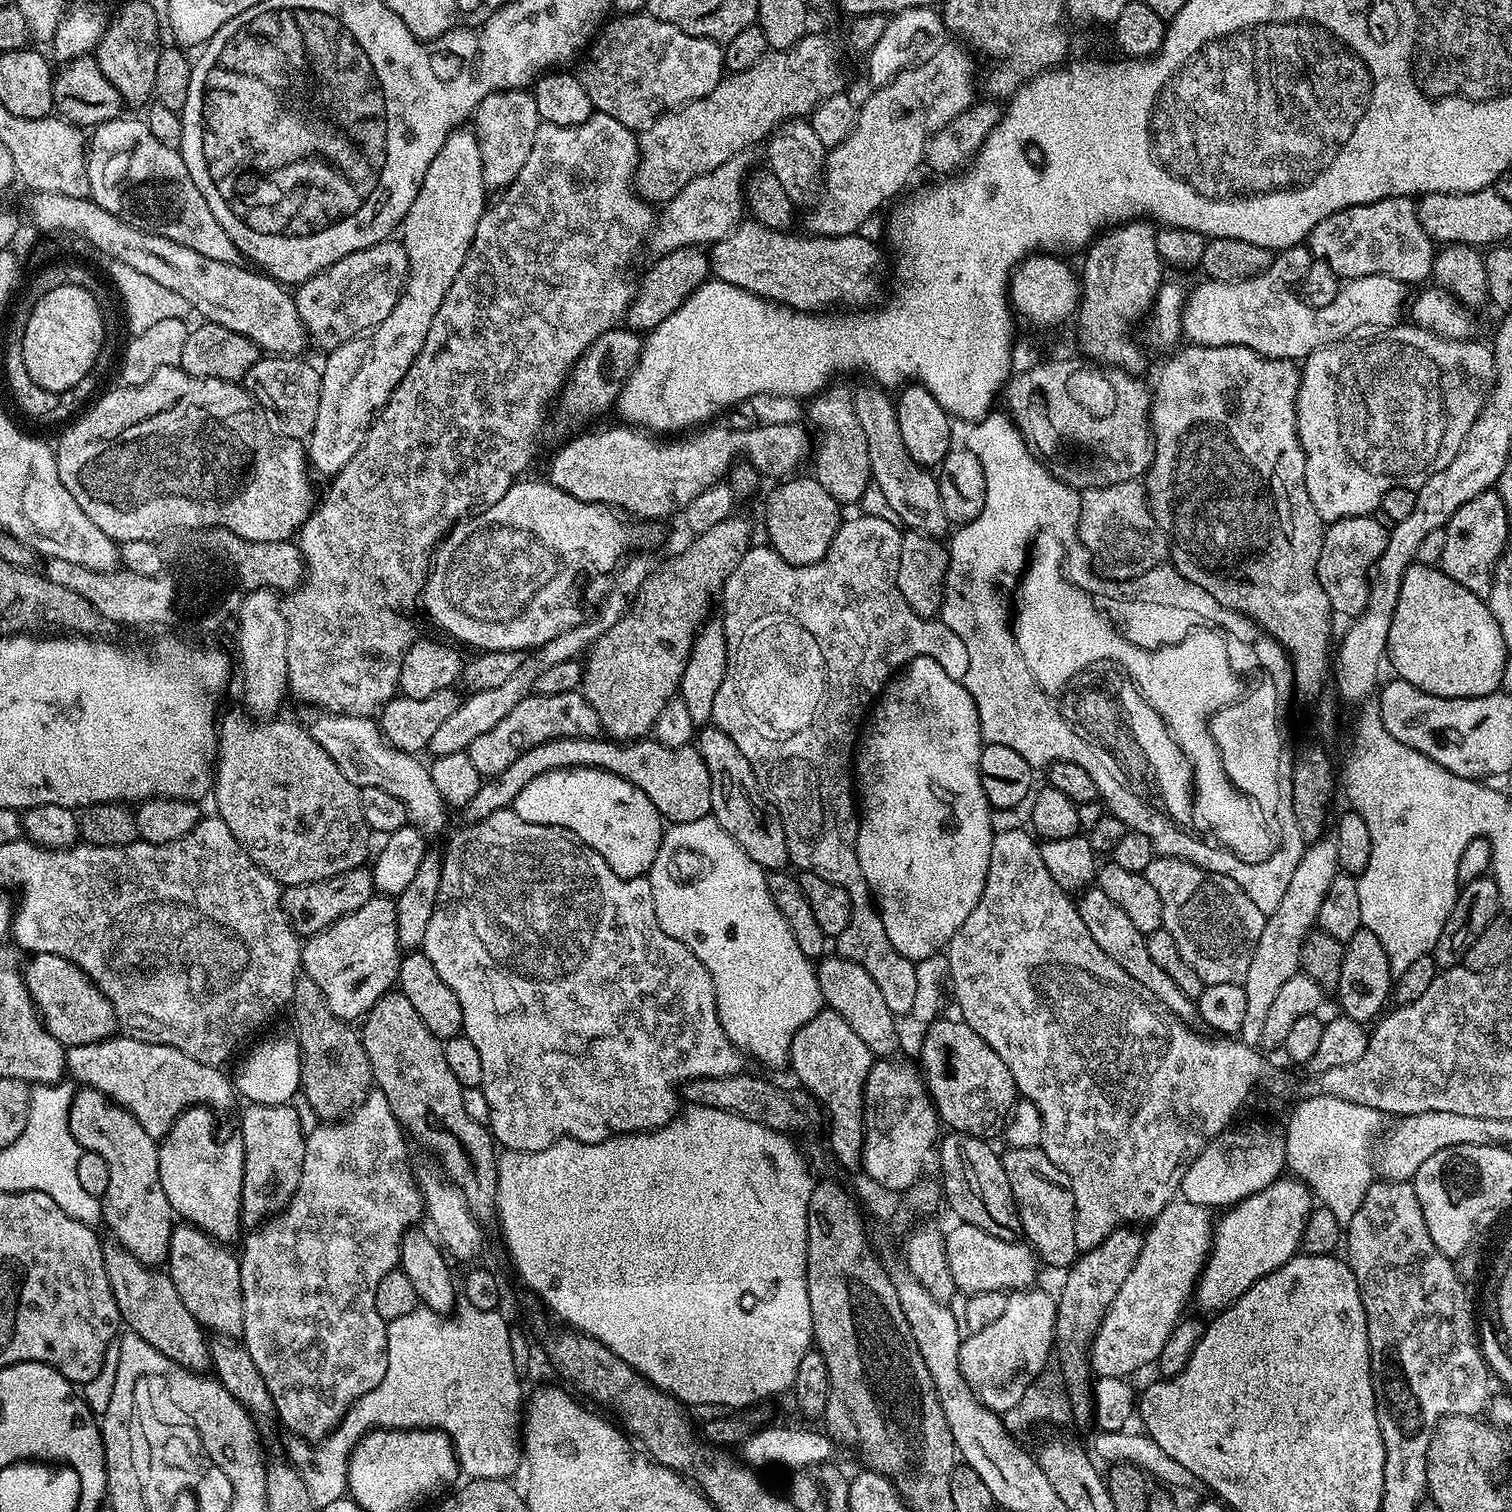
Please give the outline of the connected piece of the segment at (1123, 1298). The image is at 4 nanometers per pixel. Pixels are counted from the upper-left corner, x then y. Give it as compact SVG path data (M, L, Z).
M1177 1198L1171 1200L1163 1210L1151 1221L1149 1232L1144 1237L1142 1254L1138 1254L1138 1262L1134 1262L1134 1270L1122 1282L1122 1290L1118 1290L1110 1310L1096 1332L1096 1338L1090 1345L1090 1363L1097 1377L1119 1376L1131 1377L1131 1372L1139 1368L1155 1365L1158 1354L1162 1354L1162 1346L1166 1346L1166 1338L1170 1338L1170 1330L1179 1324L1185 1315L1184 1307L1193 1299L1200 1273L1208 1262L1208 1253L1212 1251L1212 1234L1214 1216L1211 1211L1194 1202Z

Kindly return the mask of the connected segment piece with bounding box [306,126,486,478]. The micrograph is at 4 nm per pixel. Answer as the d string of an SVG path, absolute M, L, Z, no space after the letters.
M461 126L449 134L442 150L434 154L430 170L426 170L426 178L422 178L418 198L414 198L414 206L410 206L404 216L402 243L408 255L408 281L390 318L386 318L371 332L355 336L323 357L318 415L314 418L312 432L306 441L306 455L313 473L321 472L325 478L334 477L340 473L342 466L346 466L346 462L350 462L350 458L354 458L354 454L358 454L368 427L414 362L425 341L426 330L430 330L430 322L434 322L434 314L438 314L438 306L442 306L442 298L446 298L446 290L450 290L454 278L458 278L458 270L462 270L462 262L466 262L466 254L474 242L474 230L478 230L478 222L486 207L480 144L476 140L475 131L468 129L467 132L466 129Z

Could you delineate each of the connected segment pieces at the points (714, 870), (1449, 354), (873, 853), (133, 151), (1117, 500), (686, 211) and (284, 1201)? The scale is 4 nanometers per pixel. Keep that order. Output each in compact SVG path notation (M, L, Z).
M707 816L698 818L698 822L672 824L665 831L658 850L658 858L654 858L652 868L647 872L646 878L650 882L654 894L654 910L658 918L658 926L662 926L662 930L666 930L666 934L670 934L670 938L678 938L678 942L685 944L694 954L694 958L698 958L698 962L702 962L702 966L706 966L716 991L716 1013L722 1022L722 1030L726 1030L732 1045L749 1057L751 1057L750 1055L756 1056L757 1062L765 1064L768 1068L785 1067L788 1064L788 1051L794 1034L803 1024L810 1022L810 1018L814 1018L814 1014L822 1011L825 1003L813 961L802 950L802 946L798 946L786 918L782 918L782 910L778 910L778 906L774 906L774 898L770 898L765 869L760 868L758 862L754 862L754 858L750 858L750 854L746 854L746 850L742 850L742 846L738 846L738 842L734 842L734 838L730 838L730 834L726 834L726 830L722 830L722 826L718 826L716 820Z
M1404 322L1395 328L1389 328L1383 334L1376 334L1373 340L1359 344L1359 339L1339 340L1337 344L1326 344L1317 352L1311 352L1303 361L1300 374L1300 389L1296 399L1296 425L1300 435L1300 445L1306 458L1306 490L1310 494L1310 502L1314 502L1314 510L1318 510L1320 519L1325 522L1345 520L1351 516L1367 516L1379 509L1386 490L1395 488L1420 489L1438 470L1446 470L1450 466L1454 454L1462 450L1474 422L1480 417L1488 393L1494 387L1496 363L1492 357L1492 349L1487 343L1475 344L1475 339L1448 340L1425 328L1418 328Z
M929 656L914 658L885 684L884 689L876 697L876 702L872 705L858 736L858 743L854 749L854 784L858 789L860 822L856 839L858 866L862 866L862 874L866 878L868 888L872 891L876 911L882 918L882 926L886 926L886 938L890 938L898 954L913 962L930 959L939 948L940 951L947 949L950 938L954 938L958 926L962 926L962 922L970 918L970 910L974 910L984 889L994 833L990 826L992 812L980 781L981 747L978 710L974 698L970 698L961 681L950 678L950 674L946 674L946 670L942 670L942 666L938 666L938 662L934 662L934 658Z
M121 118L91 129L86 144L86 178L90 199L122 222L190 246L214 262L241 263L240 252L206 206L206 198L194 186L179 151L162 146L143 119Z
M1140 480L1122 482L1114 486L1086 488L1079 493L1078 509L1075 513L1078 526L1078 540L1088 552L1093 552L1104 567L1103 575L1109 580L1133 580L1145 576L1159 564L1165 563L1170 556L1170 536L1154 518L1151 506L1148 505L1148 494Z
M748 150L734 154L734 158L722 162L722 166L714 166L714 170L686 182L673 200L663 205L664 213L659 213L652 235L646 241L647 247L652 247L655 255L661 257L679 248L711 246L726 238L726 234L741 223L746 212L745 181L750 176L748 167L752 164L752 154Z
M248 1104L244 1117L239 1117L244 1143L240 1215L245 1225L259 1226L284 1211L302 1178L306 1128L300 1125L300 1116L292 1107L290 1104Z

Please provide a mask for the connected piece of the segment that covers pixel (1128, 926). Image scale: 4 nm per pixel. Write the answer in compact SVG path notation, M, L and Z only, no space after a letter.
M1089 886L1079 893L1075 905L1082 922L1086 922L1086 930L1090 930L1090 938L1094 938L1098 946L1102 946L1106 958L1114 958L1114 962L1118 962L1118 966L1122 966L1122 970L1126 970L1130 978L1135 978L1141 986L1146 986L1146 990L1150 990L1150 994L1154 994L1154 998L1158 998L1158 1002L1162 1002L1166 1010L1170 1010L1180 1020L1192 1022L1192 1019L1197 1019L1197 1001L1182 994L1182 990L1178 990L1178 985L1170 979L1170 974L1166 974L1166 970L1159 968L1158 962L1150 958L1150 950L1146 950L1147 935L1140 932L1134 922L1130 922L1127 914L1106 895L1106 890Z

